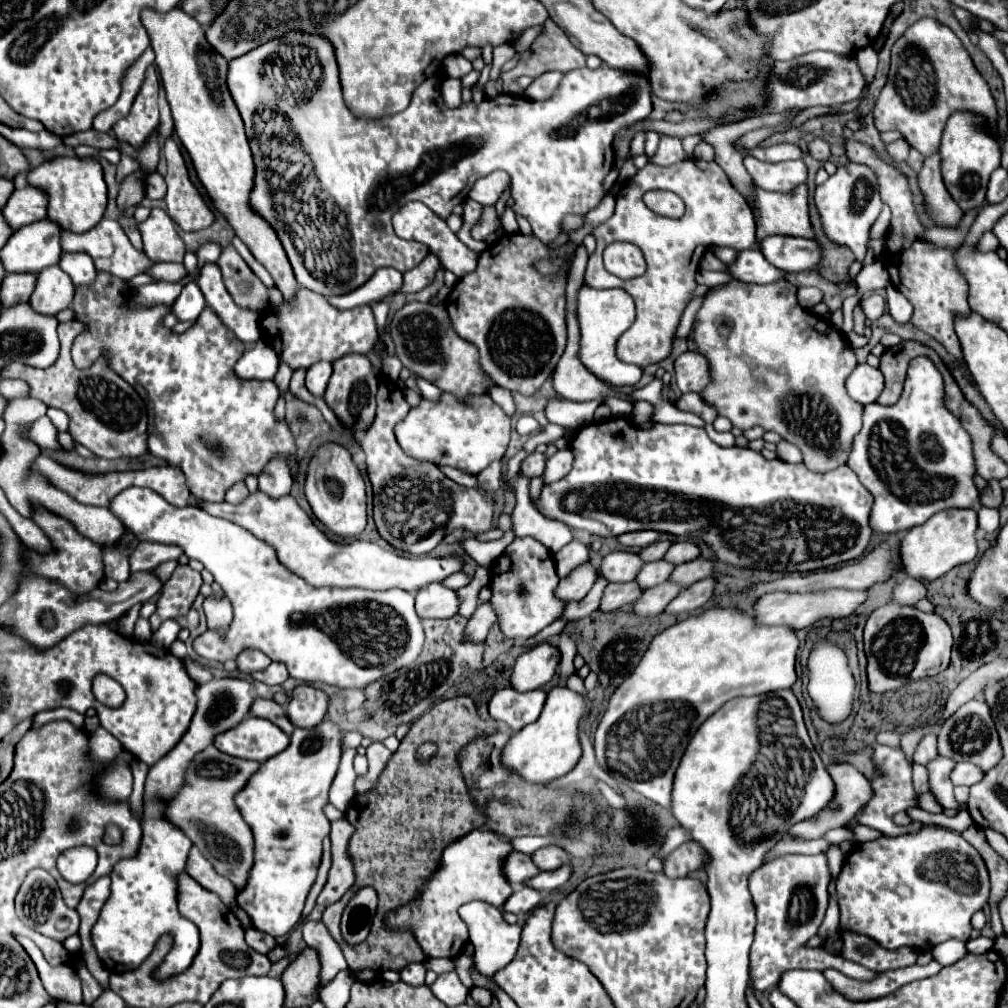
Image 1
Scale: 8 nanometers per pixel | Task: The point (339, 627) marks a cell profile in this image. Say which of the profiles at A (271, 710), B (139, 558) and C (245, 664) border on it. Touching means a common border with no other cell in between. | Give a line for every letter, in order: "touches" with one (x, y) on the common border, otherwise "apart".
A: apart
B: touches (164, 543)
C: touches (255, 650)

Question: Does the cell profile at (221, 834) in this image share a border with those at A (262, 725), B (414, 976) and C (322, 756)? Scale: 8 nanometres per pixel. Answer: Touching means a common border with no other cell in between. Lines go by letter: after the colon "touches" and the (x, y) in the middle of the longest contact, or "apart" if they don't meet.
A: touches (233, 755)
B: apart
C: touches (247, 825)

